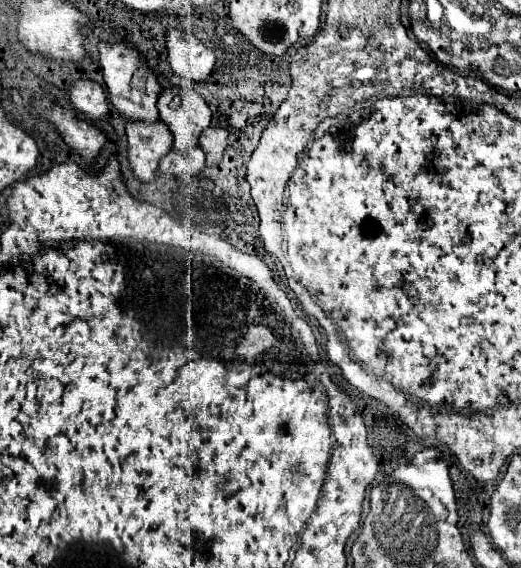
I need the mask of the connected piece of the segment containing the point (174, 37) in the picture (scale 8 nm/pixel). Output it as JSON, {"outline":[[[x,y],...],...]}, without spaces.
{"outline":[[[181,30],[167,32],[167,54],[173,74],[185,84],[207,84],[215,64],[213,52],[195,36]]]}

